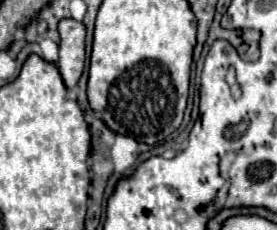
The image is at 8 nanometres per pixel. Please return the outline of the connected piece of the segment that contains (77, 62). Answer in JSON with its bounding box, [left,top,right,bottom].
[58,18,86,88]

